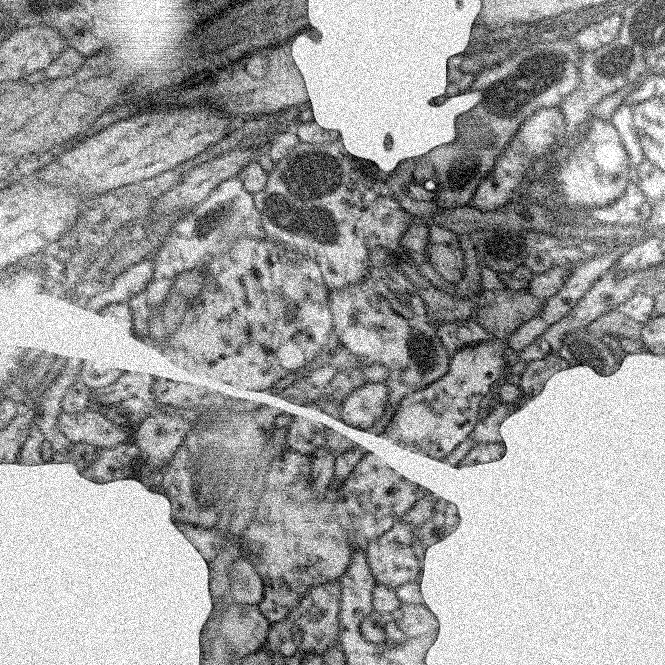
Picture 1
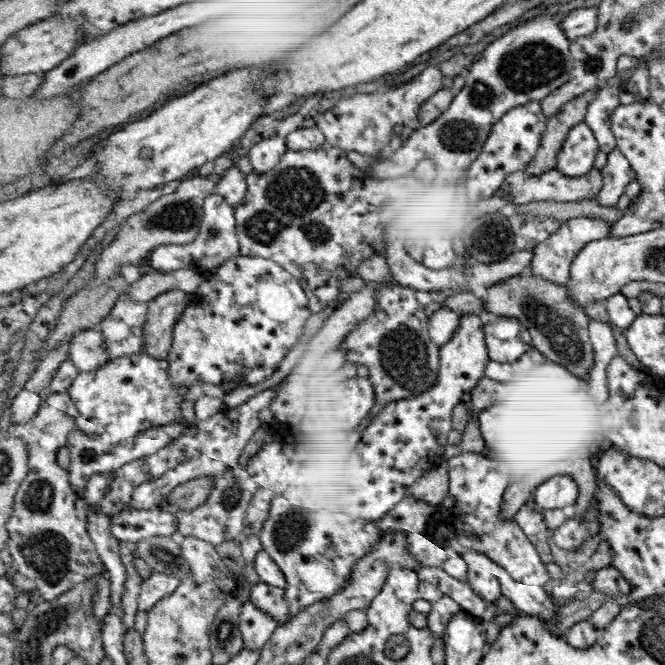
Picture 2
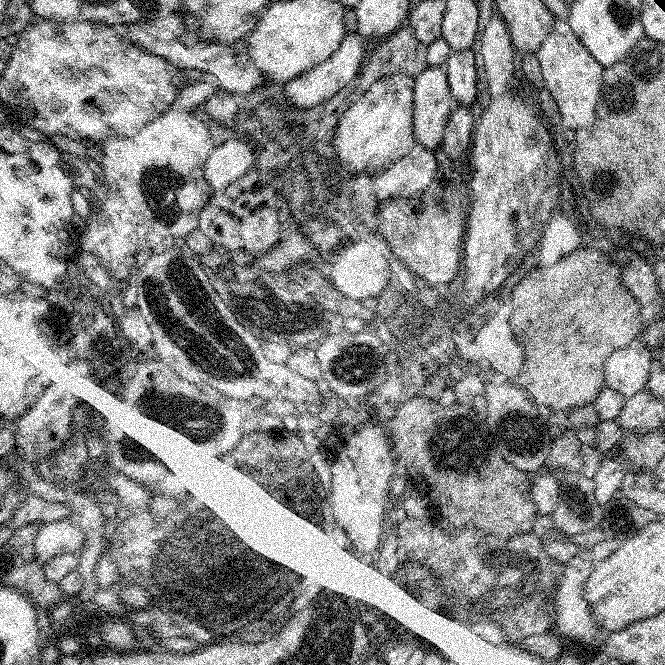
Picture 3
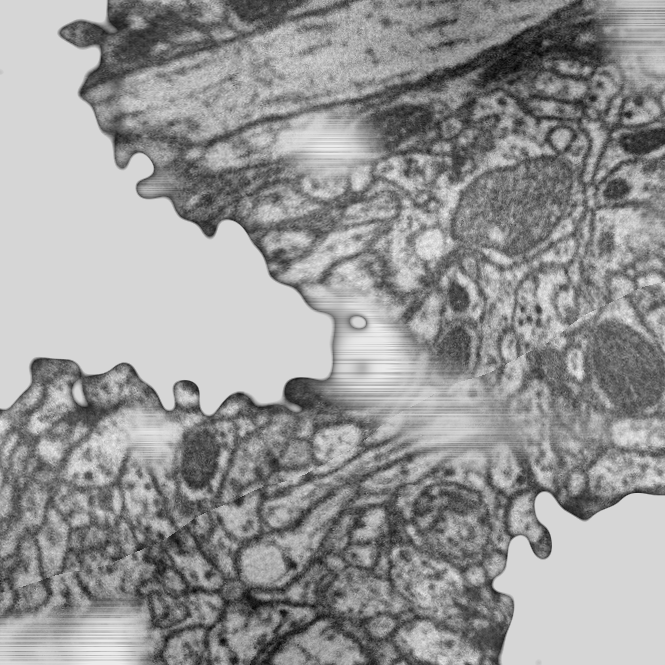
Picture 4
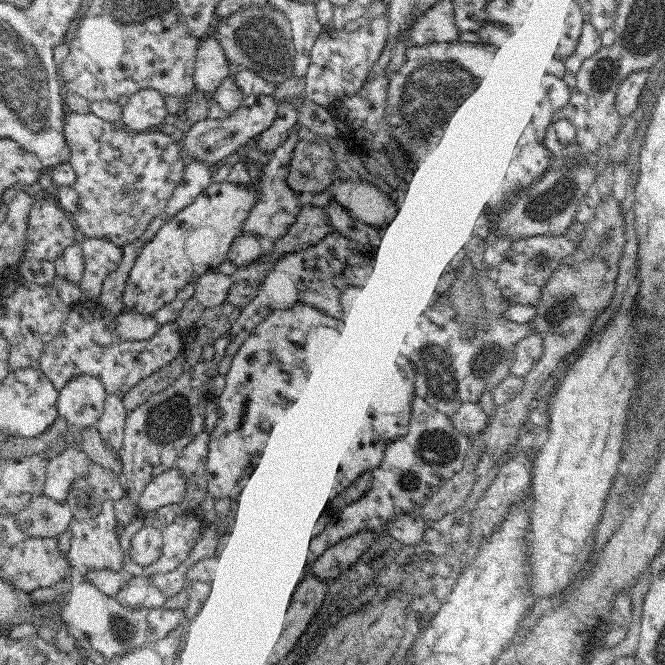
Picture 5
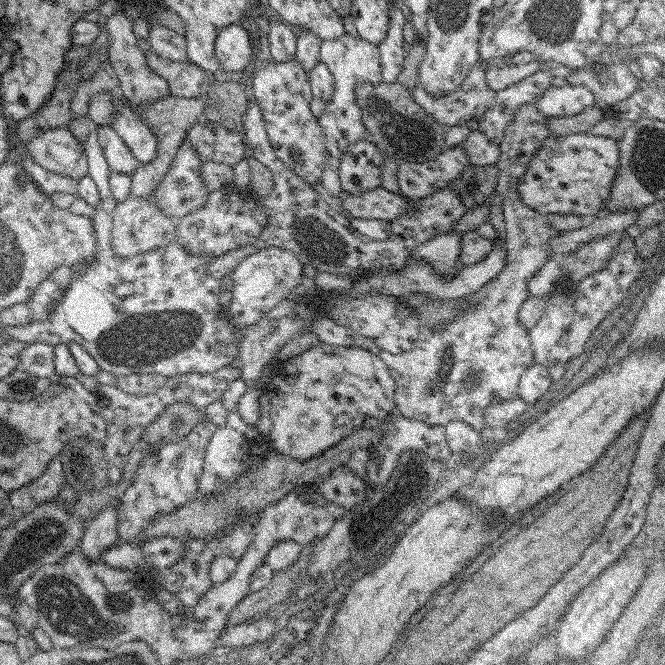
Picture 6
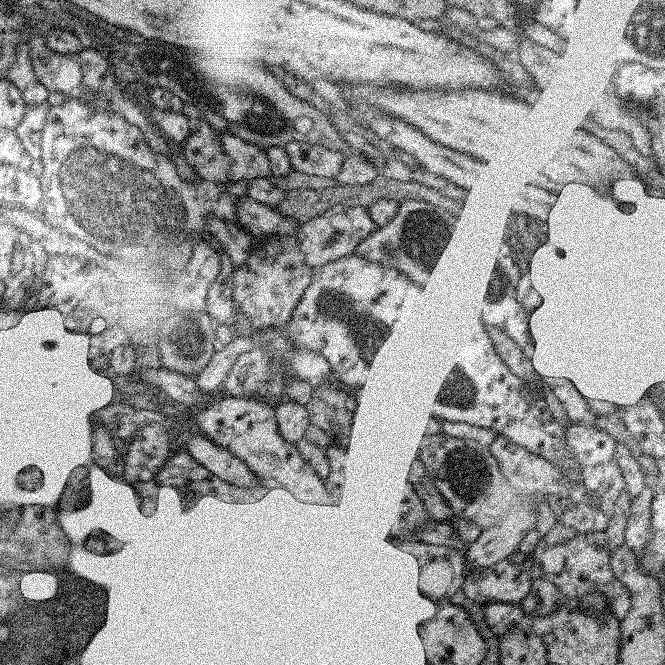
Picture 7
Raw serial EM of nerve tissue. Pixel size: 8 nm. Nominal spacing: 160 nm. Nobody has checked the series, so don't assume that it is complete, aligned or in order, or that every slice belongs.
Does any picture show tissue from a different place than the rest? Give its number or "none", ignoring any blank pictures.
3

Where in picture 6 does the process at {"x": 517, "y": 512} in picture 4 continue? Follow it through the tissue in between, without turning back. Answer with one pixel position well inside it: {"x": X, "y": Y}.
{"x": 234, "y": 47}

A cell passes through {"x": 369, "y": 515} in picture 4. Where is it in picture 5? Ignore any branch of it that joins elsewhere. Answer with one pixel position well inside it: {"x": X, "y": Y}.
{"x": 101, "y": 255}

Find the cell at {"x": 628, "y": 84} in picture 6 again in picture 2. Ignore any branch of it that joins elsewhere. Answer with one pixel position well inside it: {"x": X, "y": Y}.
{"x": 599, "y": 117}

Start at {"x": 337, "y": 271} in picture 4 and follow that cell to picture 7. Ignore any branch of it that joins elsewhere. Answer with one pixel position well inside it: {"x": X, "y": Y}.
{"x": 266, "y": 291}

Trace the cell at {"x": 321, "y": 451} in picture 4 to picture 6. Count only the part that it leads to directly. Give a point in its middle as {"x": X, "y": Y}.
{"x": 262, "y": 279}

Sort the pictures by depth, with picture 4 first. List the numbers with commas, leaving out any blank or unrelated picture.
4, 7, 5, 1, 2, 6

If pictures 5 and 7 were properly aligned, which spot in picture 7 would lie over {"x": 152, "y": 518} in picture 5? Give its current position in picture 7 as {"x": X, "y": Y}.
{"x": 562, "y": 493}

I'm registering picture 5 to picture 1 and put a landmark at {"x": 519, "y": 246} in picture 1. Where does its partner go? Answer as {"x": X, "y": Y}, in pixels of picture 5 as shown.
{"x": 389, "y": 136}

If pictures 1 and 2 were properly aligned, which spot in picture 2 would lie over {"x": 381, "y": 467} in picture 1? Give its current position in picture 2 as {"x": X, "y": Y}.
{"x": 365, "y": 454}

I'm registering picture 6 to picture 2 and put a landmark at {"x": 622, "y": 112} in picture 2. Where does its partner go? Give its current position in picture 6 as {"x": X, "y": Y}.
{"x": 601, "y": 72}

